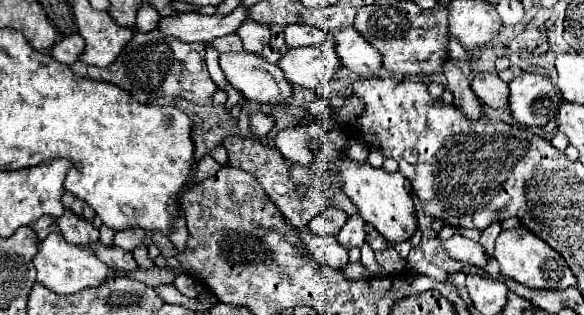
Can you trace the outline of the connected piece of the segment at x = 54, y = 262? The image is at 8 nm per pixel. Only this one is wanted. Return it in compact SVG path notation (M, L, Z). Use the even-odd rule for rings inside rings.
M50 234L44 242L38 244L38 254L34 256L34 266L38 270L36 282L46 286L56 294L76 294L86 288L98 288L108 278L108 266L102 264L90 248L74 248L74 244L66 244L62 234Z

